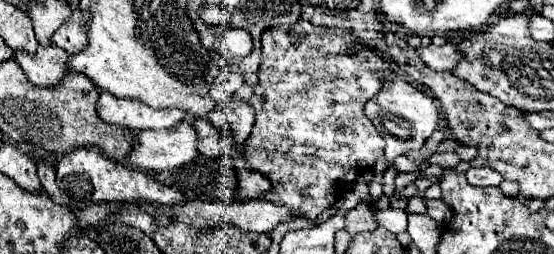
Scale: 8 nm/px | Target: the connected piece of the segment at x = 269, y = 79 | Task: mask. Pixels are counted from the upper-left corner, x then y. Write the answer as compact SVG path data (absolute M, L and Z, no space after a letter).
M300 21L296 25L286 25L286 27L270 27L262 33L262 63L260 63L260 69L258 69L258 85L254 87L254 97L248 101L252 103L254 111L256 111L256 121L254 121L254 127L252 127L252 133L250 137L246 139L246 149L244 151L244 161L250 169L262 173L264 177L270 179L272 183L272 189L268 193L264 193L264 199L266 201L272 201L276 205L284 205L288 209L294 209L300 213L300 217L304 219L316 219L318 213L326 207L330 207L336 197L338 197L338 187L346 185L346 183L352 183L358 179L358 175L364 171L364 169L370 169L378 159L384 157L385 142L381 135L378 135L376 127L372 125L372 121L364 115L364 105L368 103L368 99L372 99L380 89L382 89L382 75L384 73L394 73L392 69L392 63L386 61L378 51L374 49L356 49L360 43L356 41L356 31L346 31L346 29L326 29L326 27L318 27L318 25L312 25L310 21Z

